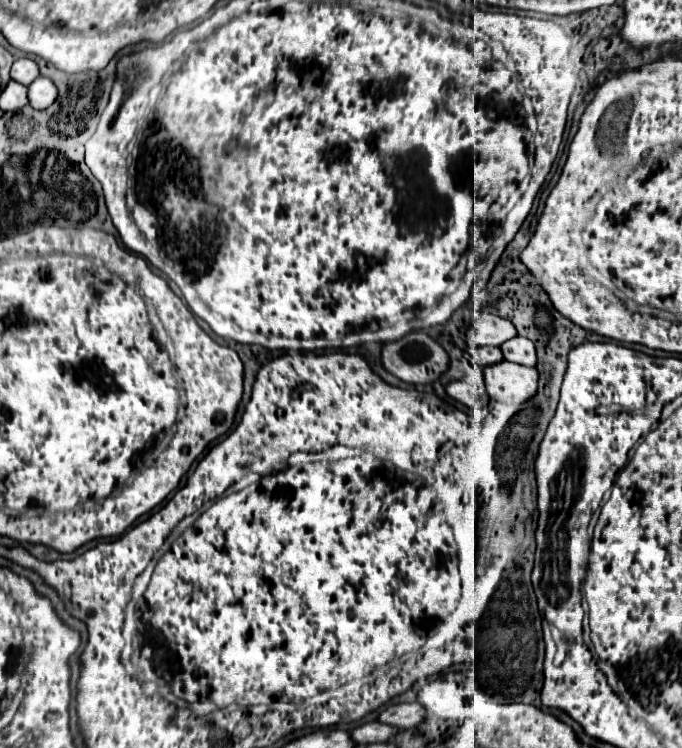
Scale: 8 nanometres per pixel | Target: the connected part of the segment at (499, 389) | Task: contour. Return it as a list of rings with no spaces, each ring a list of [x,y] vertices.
[[[500,362],[500,366],[484,368],[486,390],[498,402],[522,404],[538,390],[538,370],[514,362]]]

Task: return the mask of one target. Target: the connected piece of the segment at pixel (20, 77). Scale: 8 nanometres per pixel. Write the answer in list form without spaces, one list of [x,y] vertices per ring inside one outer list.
[[[20,58],[14,62],[12,66],[12,80],[24,84],[24,86],[30,86],[38,76],[40,76],[40,70],[38,70],[38,64],[30,58]]]

